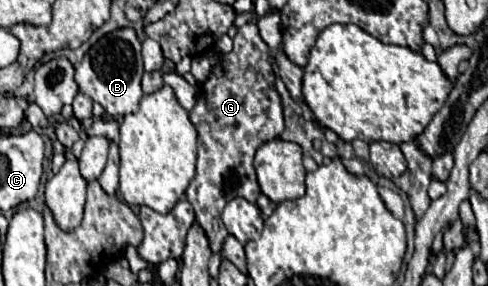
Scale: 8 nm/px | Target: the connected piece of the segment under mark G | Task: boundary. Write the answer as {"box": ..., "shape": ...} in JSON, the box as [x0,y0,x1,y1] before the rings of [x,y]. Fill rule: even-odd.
{"box":[185,22,285,252],"shape":[[[247,22],[245,26],[241,26],[237,30],[237,34],[233,36],[233,50],[229,54],[219,56],[209,78],[201,86],[201,96],[197,98],[195,108],[189,112],[189,118],[195,124],[199,138],[197,138],[197,174],[191,180],[185,194],[195,210],[195,220],[205,228],[205,232],[209,236],[211,250],[221,252],[221,244],[229,234],[221,220],[221,212],[223,212],[227,200],[233,200],[235,196],[243,196],[249,202],[255,202],[259,198],[261,188],[259,188],[255,166],[253,166],[255,152],[263,142],[279,138],[285,128],[281,98],[275,90],[275,74],[273,74],[273,66],[271,66],[269,46],[261,40],[259,28],[255,22]]]}

